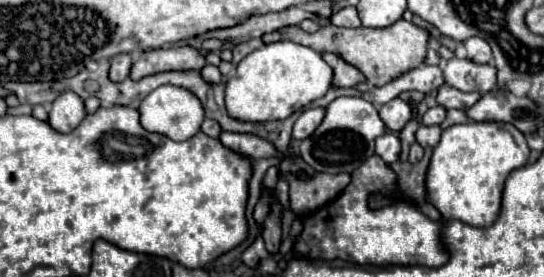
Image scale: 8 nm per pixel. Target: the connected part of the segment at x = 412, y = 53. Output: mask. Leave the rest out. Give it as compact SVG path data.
M400 19L394 25L386 27L386 29L364 29L364 27L346 29L346 27L336 27L336 25L330 23L330 25L322 25L316 33L306 33L298 25L292 25L292 27L280 29L278 33L272 35L272 39L274 37L276 39L290 39L294 43L312 47L318 53L322 53L322 51L336 53L344 61L348 61L350 65L360 69L372 85L382 87L382 85L390 83L392 79L400 77L402 73L406 73L406 71L410 71L410 69L424 63L430 33L426 29L410 23L410 21Z

